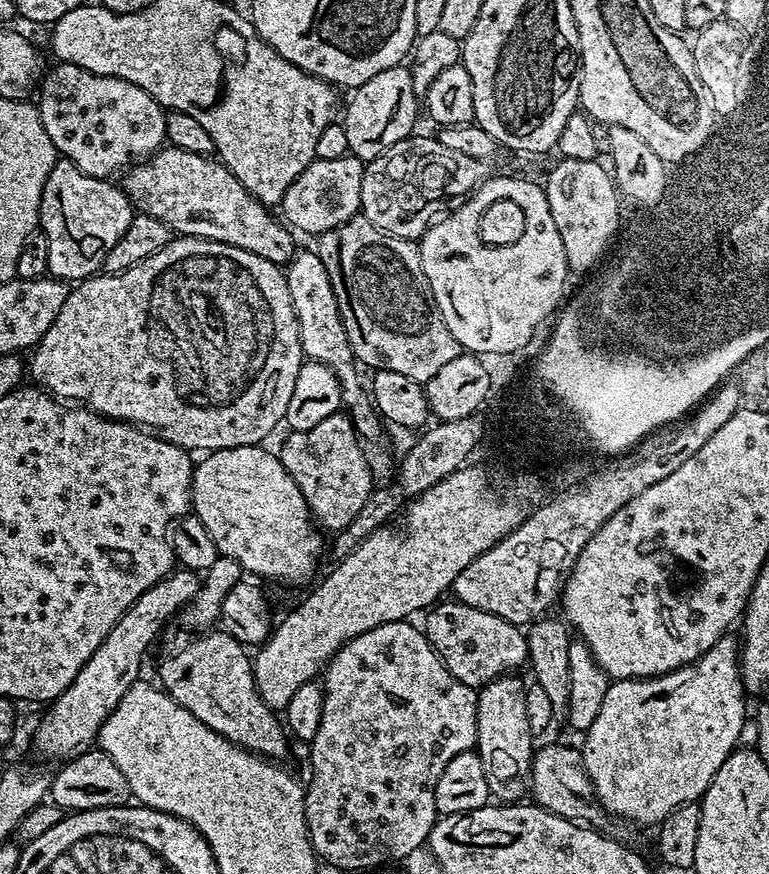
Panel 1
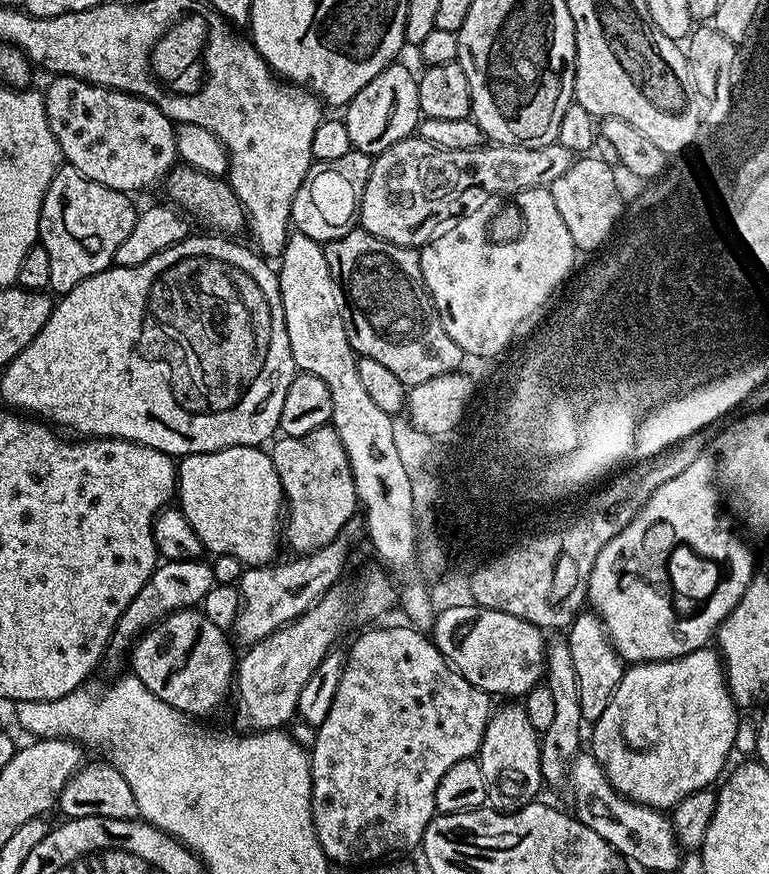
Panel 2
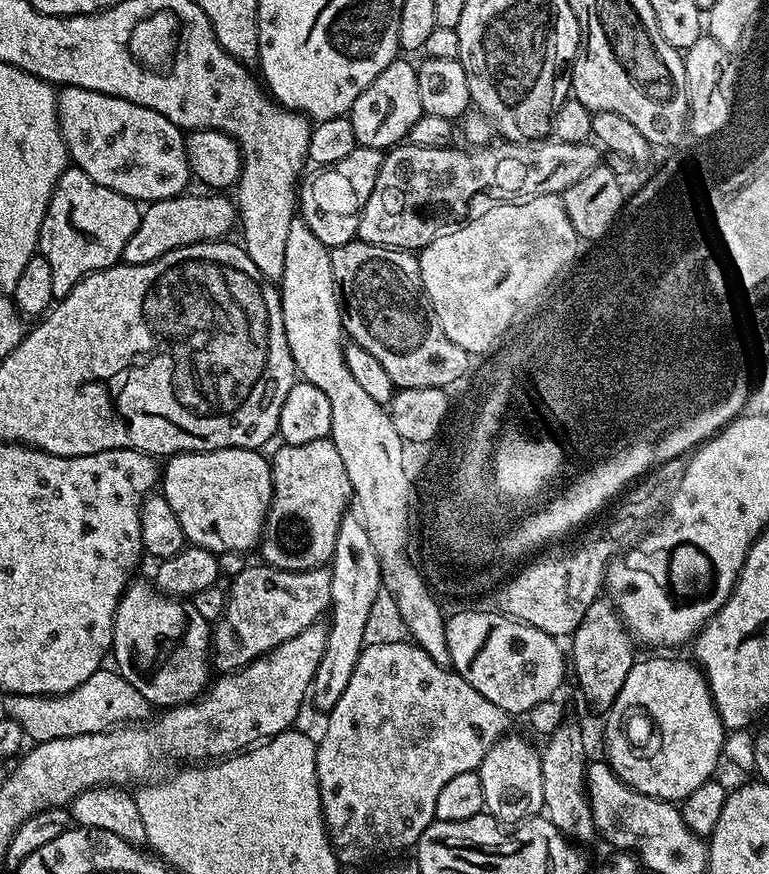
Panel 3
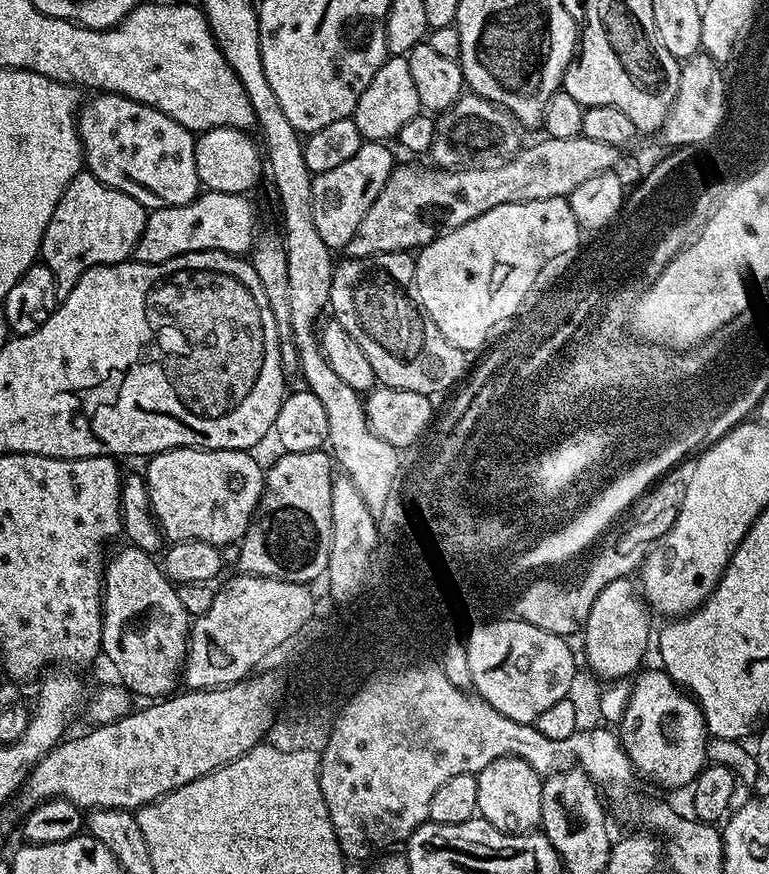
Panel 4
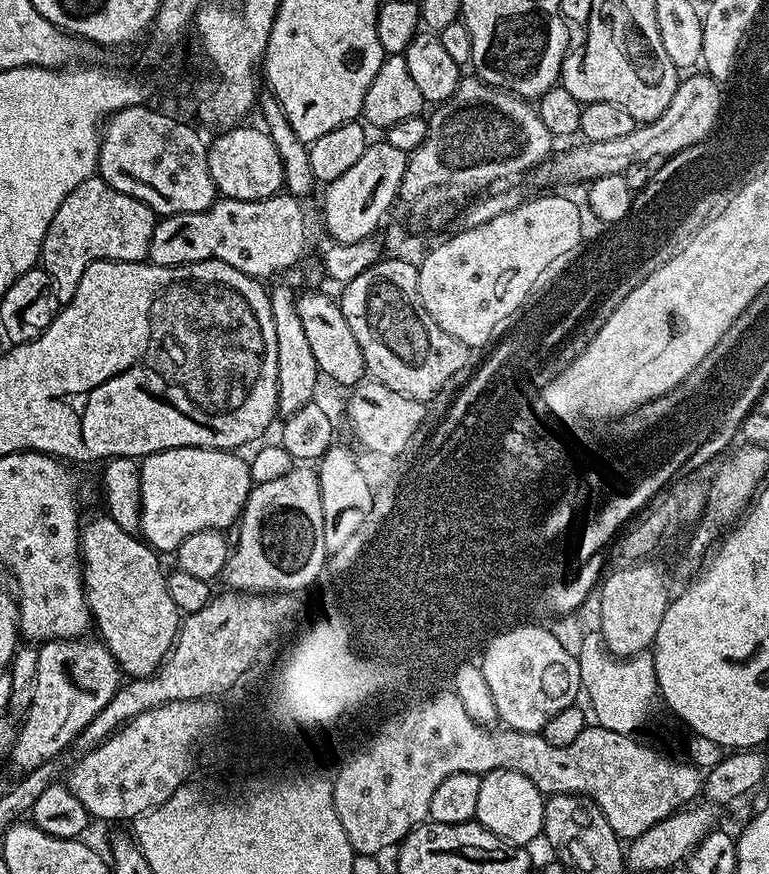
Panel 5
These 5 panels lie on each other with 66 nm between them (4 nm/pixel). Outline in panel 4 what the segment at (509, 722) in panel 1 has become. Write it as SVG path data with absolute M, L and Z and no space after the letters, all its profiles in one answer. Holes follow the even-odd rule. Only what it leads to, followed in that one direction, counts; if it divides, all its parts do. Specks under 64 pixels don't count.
M503 756L481 772L475 773L478 782L477 813L490 822L490 826L498 826L498 830L519 834L533 831L539 825L542 814L542 777L533 770L526 761L517 756Z

